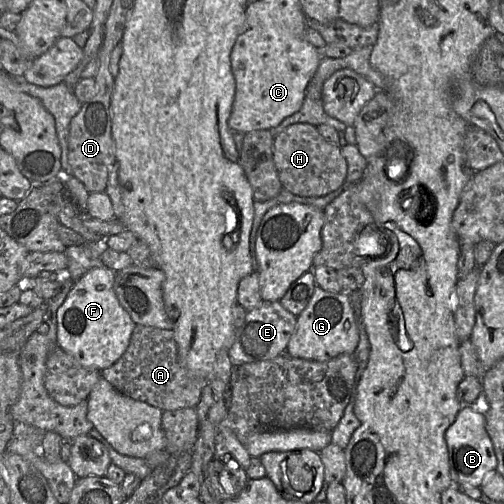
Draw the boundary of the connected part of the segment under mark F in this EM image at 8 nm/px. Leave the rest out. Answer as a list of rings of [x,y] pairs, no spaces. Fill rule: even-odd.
[[[103,265],[92,267],[68,293],[57,312],[57,341],[60,348],[82,366],[99,372],[111,367],[126,352],[135,322],[120,305],[114,291],[116,272]]]

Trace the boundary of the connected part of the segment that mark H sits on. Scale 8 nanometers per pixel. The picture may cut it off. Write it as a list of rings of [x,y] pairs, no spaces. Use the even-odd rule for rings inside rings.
[[[296,123],[274,138],[273,159],[282,187],[300,197],[321,197],[340,188],[347,175],[341,147],[324,140],[314,125]]]

